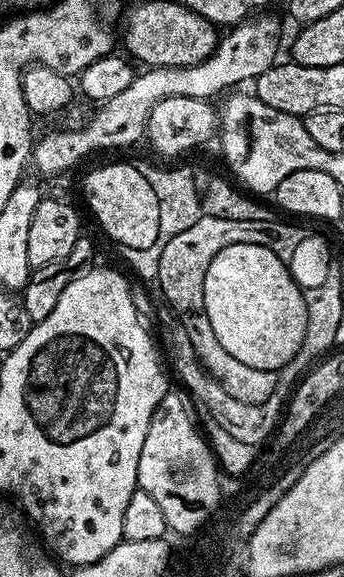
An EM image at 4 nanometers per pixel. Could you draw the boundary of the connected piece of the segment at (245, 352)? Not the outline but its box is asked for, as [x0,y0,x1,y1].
[201,244,310,373]

